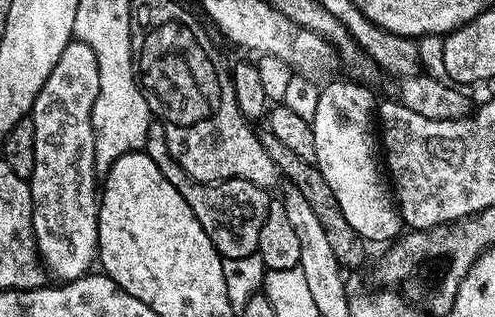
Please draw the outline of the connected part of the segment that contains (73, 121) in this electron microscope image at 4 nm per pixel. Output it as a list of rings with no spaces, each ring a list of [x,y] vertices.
[[[73,39],[68,42],[66,51],[62,51],[58,63],[54,63],[54,71],[50,71],[50,79],[46,79],[46,83],[42,83],[42,91],[38,91],[38,99],[34,99],[34,107],[30,114],[34,123],[34,169],[28,181],[28,186],[32,192],[32,230],[36,236],[36,250],[40,253],[40,259],[45,270],[51,276],[53,273],[56,276],[53,278],[60,283],[83,277],[93,268],[98,257],[96,247],[98,243],[98,215],[96,214],[98,208],[98,174],[96,172],[96,156],[94,155],[94,139],[96,136],[92,126],[94,99],[98,99],[98,59],[94,55],[94,51],[90,51],[90,47],[86,47],[86,43]]]

